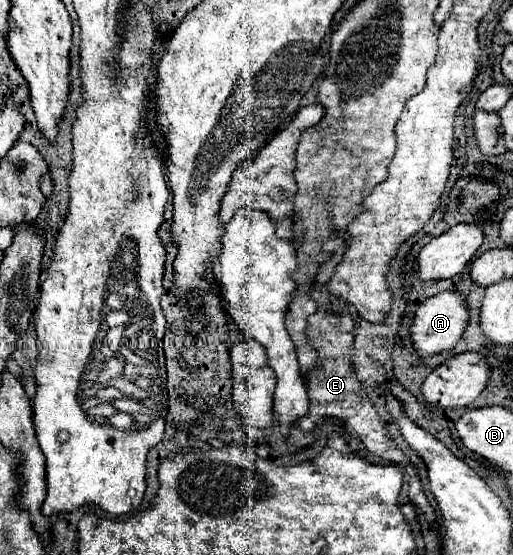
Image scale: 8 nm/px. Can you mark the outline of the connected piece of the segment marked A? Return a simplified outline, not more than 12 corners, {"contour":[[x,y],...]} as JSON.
{"contour":[[442,291],[410,327],[418,355],[450,351],[468,327],[466,297]]}

